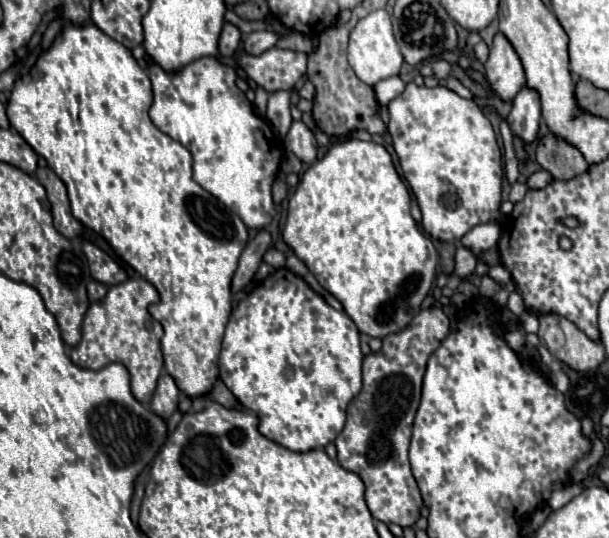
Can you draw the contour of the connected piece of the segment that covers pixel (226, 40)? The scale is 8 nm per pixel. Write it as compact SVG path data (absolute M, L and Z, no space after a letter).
M226 22L226 24L224 24L224 30L222 30L222 34L220 34L220 42L218 42L220 54L226 56L226 58L232 58L234 52L238 50L238 46L240 46L240 40L242 40L240 30L238 30L236 26L232 26L232 24Z

